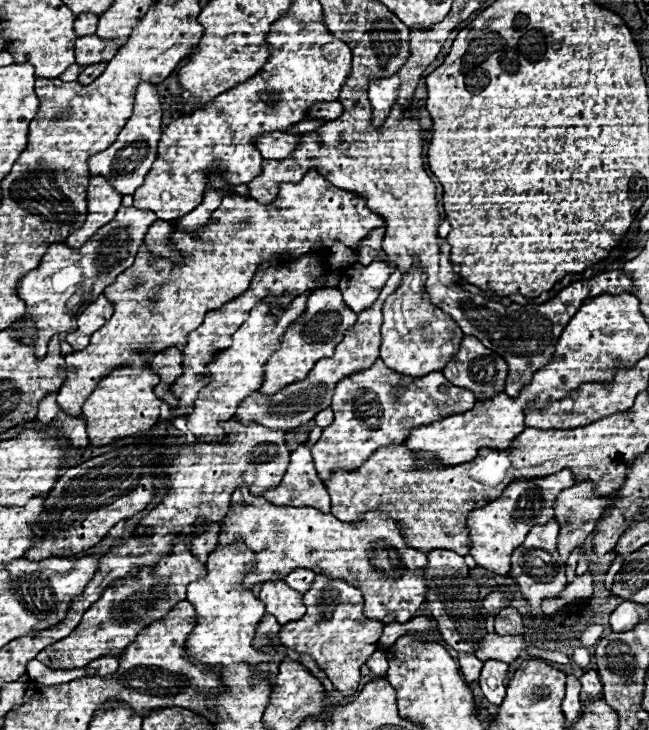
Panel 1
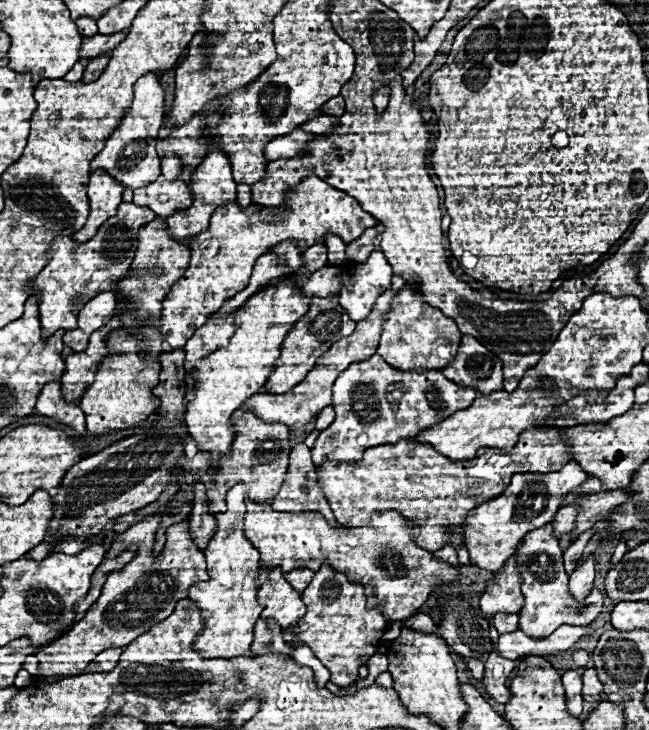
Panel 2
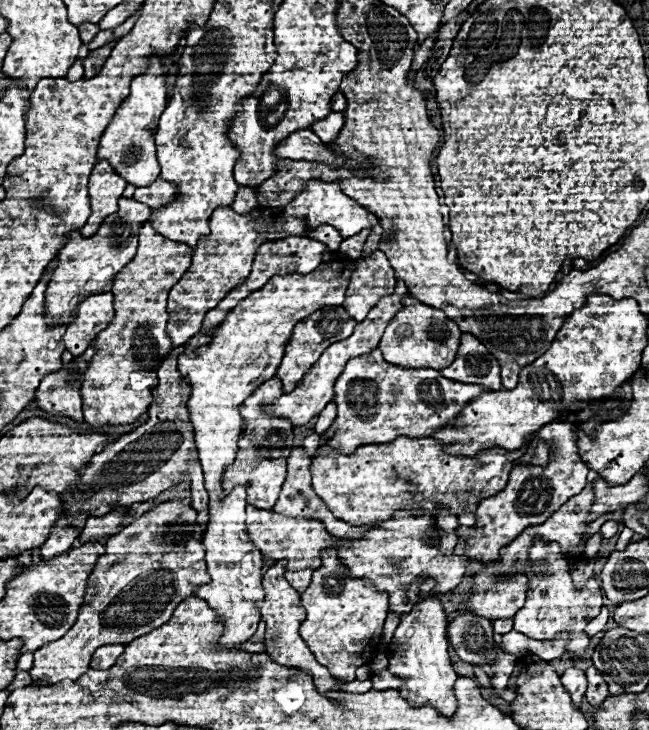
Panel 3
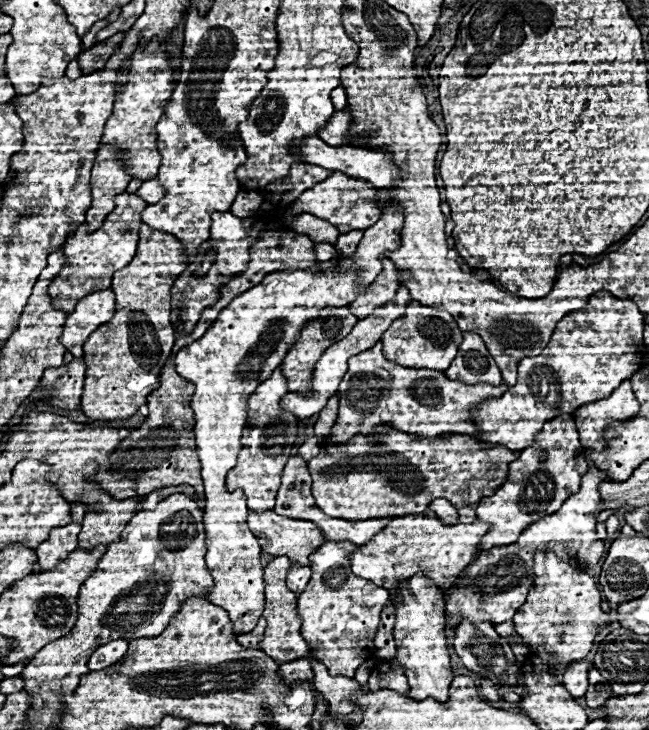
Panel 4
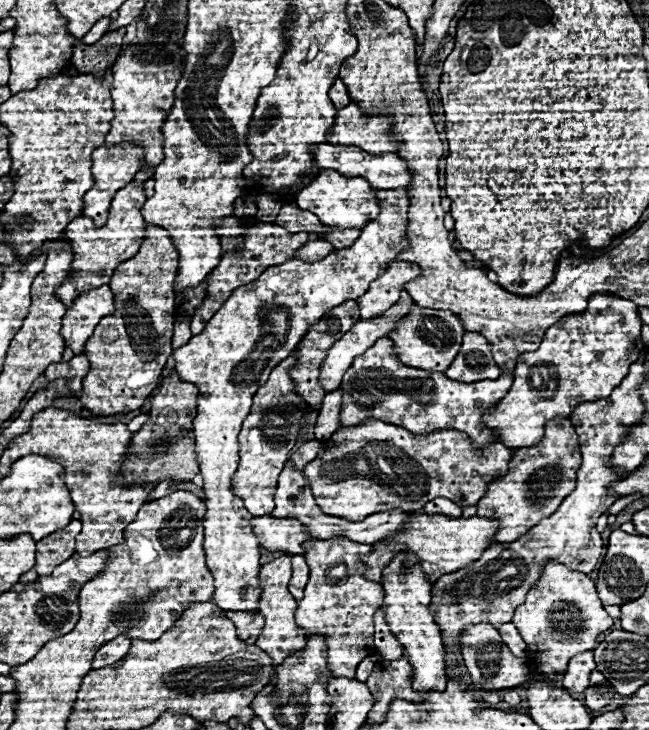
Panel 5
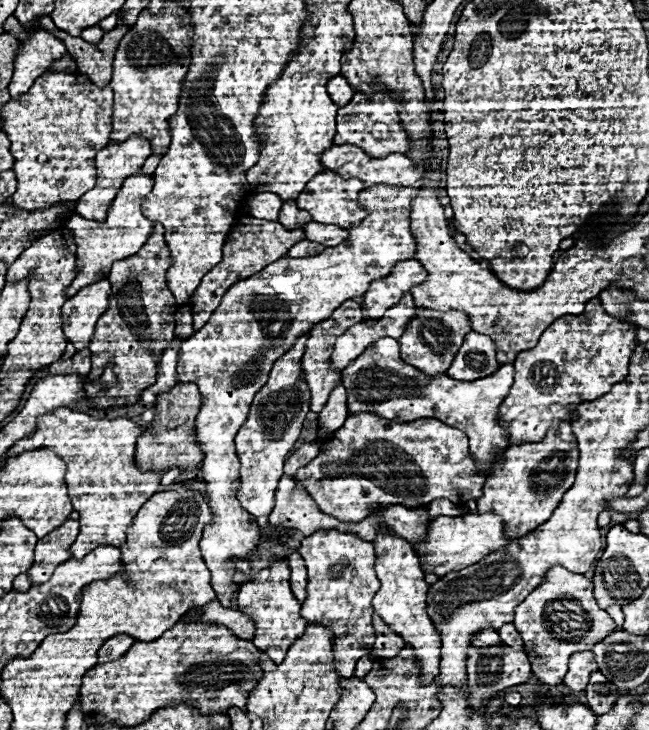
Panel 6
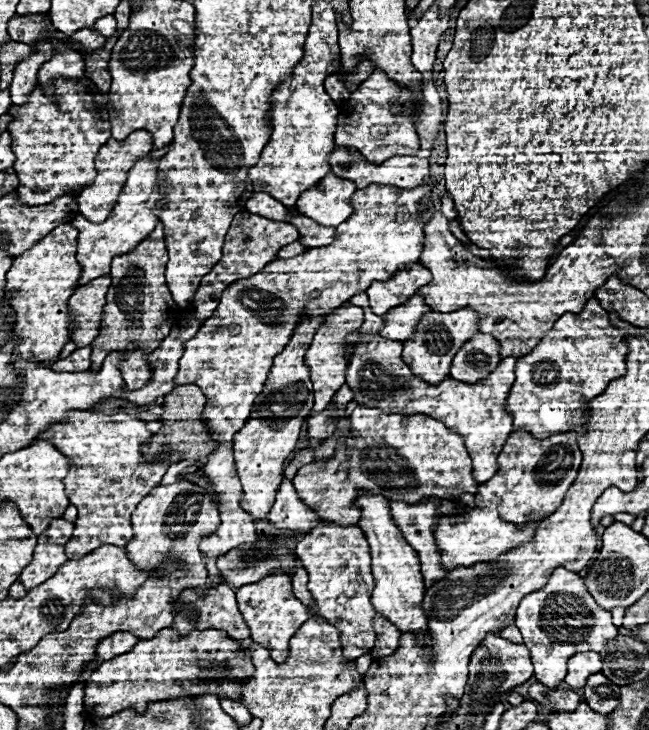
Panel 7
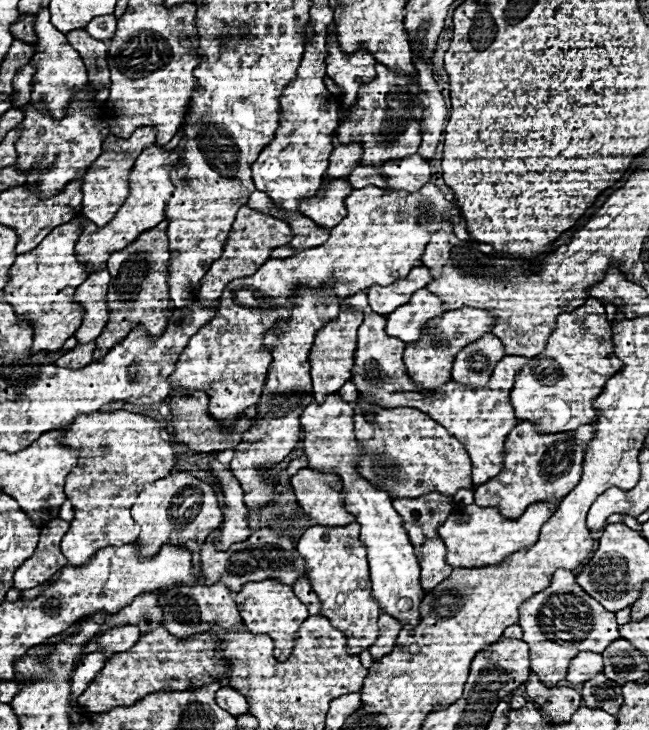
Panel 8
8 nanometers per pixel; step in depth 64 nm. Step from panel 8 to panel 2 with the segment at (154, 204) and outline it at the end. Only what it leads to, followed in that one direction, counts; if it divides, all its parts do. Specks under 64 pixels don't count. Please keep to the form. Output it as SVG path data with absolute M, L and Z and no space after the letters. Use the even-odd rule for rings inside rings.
M122 202L118 214L108 218L98 234L78 244L72 236L56 238L50 250L48 266L32 280L32 294L40 290L40 320L44 326L44 334L54 334L62 328L62 314L66 312L80 312L80 306L94 298L100 292L110 292L112 284L128 272L132 258L138 248L138 230L140 226L154 220L154 212L148 206L138 206L134 202Z

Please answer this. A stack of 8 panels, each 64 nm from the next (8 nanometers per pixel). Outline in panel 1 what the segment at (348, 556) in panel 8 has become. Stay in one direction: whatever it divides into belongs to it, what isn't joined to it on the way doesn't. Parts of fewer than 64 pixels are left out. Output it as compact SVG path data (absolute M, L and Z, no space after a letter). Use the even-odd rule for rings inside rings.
M316 574L312 588L304 592L304 604L308 612L300 620L282 626L282 644L296 652L308 652L328 674L334 688L344 696L352 696L360 682L360 666L378 650L384 622L364 616L364 598L358 588L342 578L330 578L326 574Z

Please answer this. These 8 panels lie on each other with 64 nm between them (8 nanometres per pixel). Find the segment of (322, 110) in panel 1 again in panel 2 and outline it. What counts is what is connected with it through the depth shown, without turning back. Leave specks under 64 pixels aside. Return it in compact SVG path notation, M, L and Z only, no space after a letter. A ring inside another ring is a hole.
M342 96L330 98L330 100L328 100L328 106L324 106L324 114L342 116L342 114L344 114L344 98L342 98Z

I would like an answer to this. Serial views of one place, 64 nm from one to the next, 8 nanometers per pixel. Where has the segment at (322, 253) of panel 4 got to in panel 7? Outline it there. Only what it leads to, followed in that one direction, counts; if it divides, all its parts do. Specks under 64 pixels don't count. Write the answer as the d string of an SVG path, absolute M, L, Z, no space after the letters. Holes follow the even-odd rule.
M292 242L288 246L284 246L282 250L278 250L278 258L294 258L298 254L302 254L306 250L306 246L300 246L298 242Z

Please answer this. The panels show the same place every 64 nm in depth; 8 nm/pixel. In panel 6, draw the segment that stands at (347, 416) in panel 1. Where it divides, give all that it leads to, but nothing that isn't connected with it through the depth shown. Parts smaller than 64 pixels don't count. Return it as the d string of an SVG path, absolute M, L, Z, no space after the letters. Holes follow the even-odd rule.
M382 338L370 344L342 370L342 384L348 390L348 412L354 414L358 410L368 410L384 418L400 418L402 422L412 422L412 418L436 418L446 426L462 430L470 440L470 454L476 468L480 472L490 470L496 454L508 446L508 428L500 424L498 408L514 382L514 364L502 364L494 374L476 382L458 382L446 374L430 380L412 366L406 366L406 370L402 368L404 362L396 340Z

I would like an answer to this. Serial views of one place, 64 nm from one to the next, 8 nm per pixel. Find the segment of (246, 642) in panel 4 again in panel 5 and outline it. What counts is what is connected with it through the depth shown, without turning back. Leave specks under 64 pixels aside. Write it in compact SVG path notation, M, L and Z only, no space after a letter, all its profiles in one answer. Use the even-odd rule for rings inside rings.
M232 612L232 614L230 614L230 620L232 620L234 626L236 626L238 638L244 640L244 642L248 642L248 644L254 644L254 642L256 642L256 638L258 638L262 626L264 626L264 618L262 618L260 614L254 614L254 616L244 618L244 620L238 622L238 612Z

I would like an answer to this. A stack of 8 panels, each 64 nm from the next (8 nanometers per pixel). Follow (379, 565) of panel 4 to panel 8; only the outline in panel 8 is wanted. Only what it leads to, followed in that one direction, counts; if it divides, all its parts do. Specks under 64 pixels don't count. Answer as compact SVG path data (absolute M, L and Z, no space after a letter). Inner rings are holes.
M534 502L516 520L504 518L496 506L488 506L488 508L480 508L476 504L464 506L462 510L458 510L456 518L448 518L438 528L438 536L444 540L444 544L448 548L446 562L452 568L496 566L510 554L532 548L534 542L538 540L542 524L556 512L556 506L558 506L558 502Z

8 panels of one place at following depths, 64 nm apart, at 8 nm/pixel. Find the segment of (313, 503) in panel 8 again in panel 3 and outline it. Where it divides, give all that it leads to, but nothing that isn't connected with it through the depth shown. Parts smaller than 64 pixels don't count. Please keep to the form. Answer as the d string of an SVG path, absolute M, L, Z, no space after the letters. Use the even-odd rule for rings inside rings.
M398 436L398 438L394 438L392 442L386 442L386 444L364 444L364 446L358 446L352 454L338 454L338 452L330 452L328 456L316 456L316 458L312 458L312 466L310 466L310 472L312 472L312 488L314 488L314 492L320 496L320 500L326 504L326 508L336 516L336 518L340 518L340 520L344 520L344 522L348 522L348 524L352 524L352 526L360 526L360 524L368 524L368 522L380 522L380 520L386 520L386 518L390 518L394 512L398 512L398 510L406 510L408 514L422 514L422 510L428 510L430 514L434 514L434 510L436 510L436 504L440 502L440 504L444 504L444 506L448 506L450 508L450 512L452 514L460 514L460 512L464 512L466 508L470 508L472 504L478 504L482 498L490 498L490 496L494 496L494 494L498 494L500 490L504 490L504 486L506 486L506 482L508 482L508 472L512 470L512 466L522 458L522 454L528 450L528 446L524 448L524 450L514 450L514 452L504 452L506 454L506 462L504 462L504 466L500 468L500 448L490 448L490 450L482 450L482 452L478 452L476 456L472 456L472 458L468 458L468 456L454 456L454 454L448 454L446 450L444 450L444 446L442 444L438 444L434 438L408 438L408 436Z

